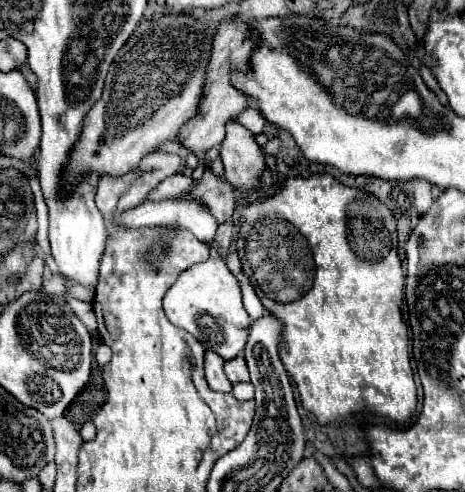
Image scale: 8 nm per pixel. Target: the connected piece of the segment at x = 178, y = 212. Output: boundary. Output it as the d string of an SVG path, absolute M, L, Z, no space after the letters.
M170 198L162 202L142 202L138 208L128 210L118 218L118 226L130 228L186 228L196 234L198 240L210 242L218 228L214 216L204 204L190 198Z

